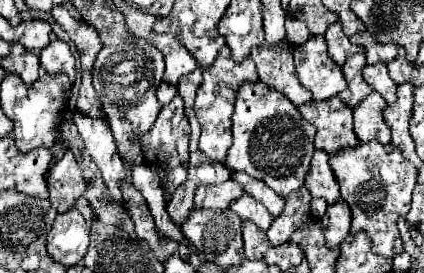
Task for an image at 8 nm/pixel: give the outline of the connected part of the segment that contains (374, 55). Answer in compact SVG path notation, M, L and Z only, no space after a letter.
M358 32L358 34L350 36L350 42L364 46L364 50L366 50L366 62L368 64L390 62L398 54L398 46L394 46L394 44L380 44L368 32Z

